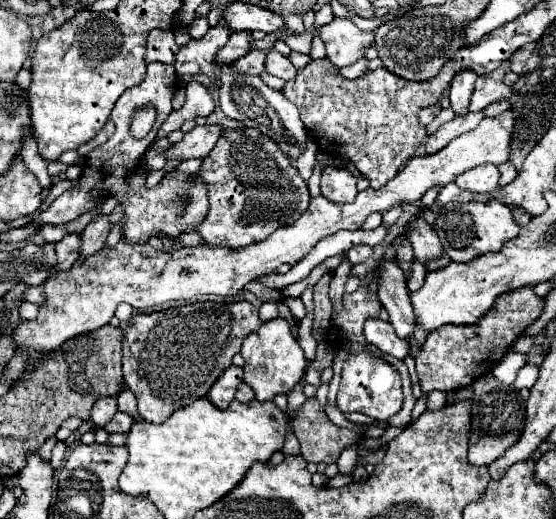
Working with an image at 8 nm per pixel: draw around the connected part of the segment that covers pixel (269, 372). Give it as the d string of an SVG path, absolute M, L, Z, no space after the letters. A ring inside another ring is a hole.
M284 318L268 320L258 328L258 332L252 332L242 344L242 356L246 362L244 382L254 388L256 400L260 402L272 400L276 394L288 394L288 390L300 382L306 368L304 350L298 346L296 338L290 332L290 324Z

